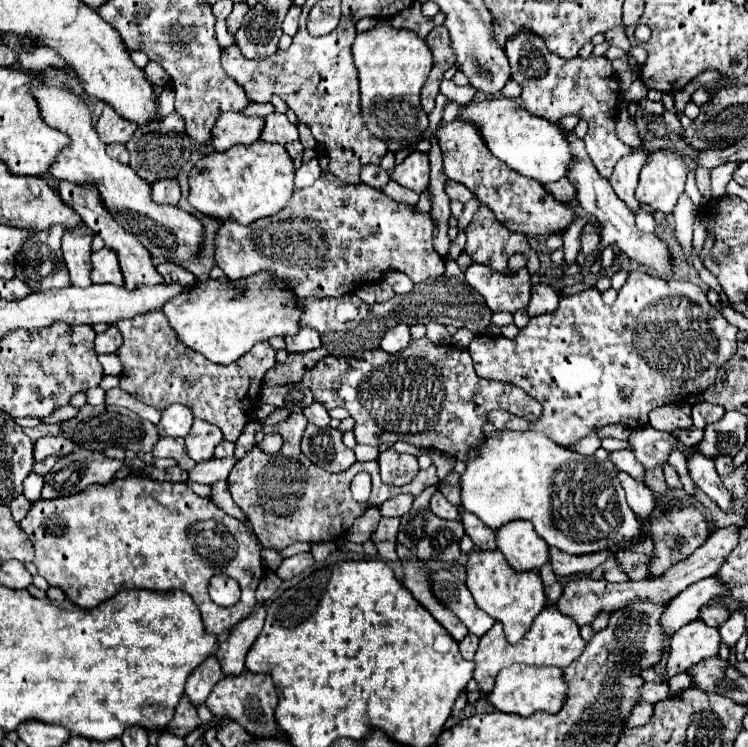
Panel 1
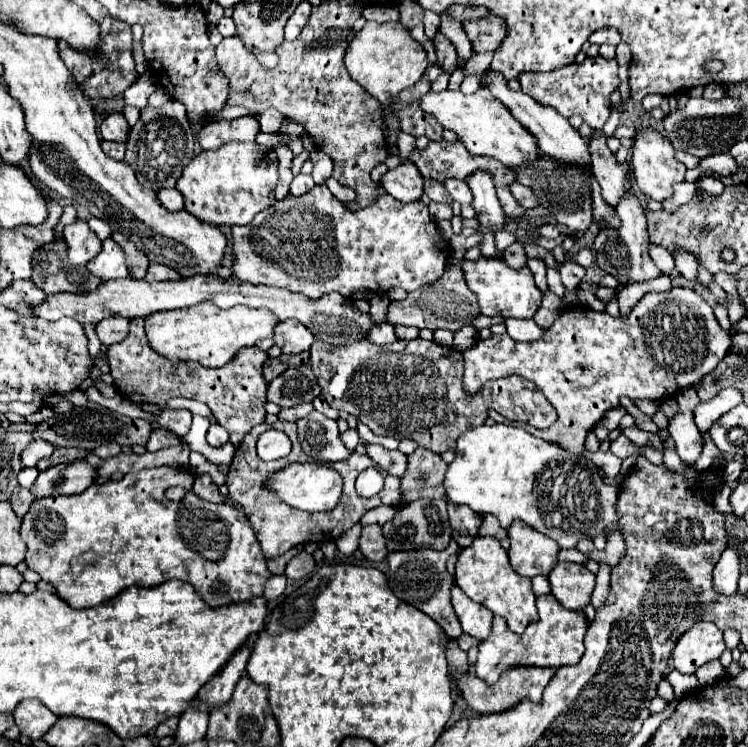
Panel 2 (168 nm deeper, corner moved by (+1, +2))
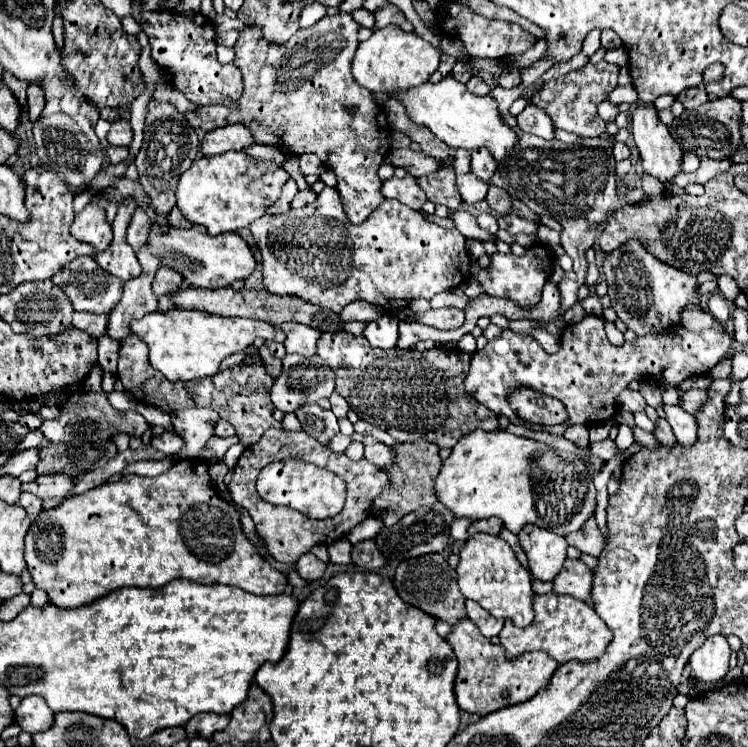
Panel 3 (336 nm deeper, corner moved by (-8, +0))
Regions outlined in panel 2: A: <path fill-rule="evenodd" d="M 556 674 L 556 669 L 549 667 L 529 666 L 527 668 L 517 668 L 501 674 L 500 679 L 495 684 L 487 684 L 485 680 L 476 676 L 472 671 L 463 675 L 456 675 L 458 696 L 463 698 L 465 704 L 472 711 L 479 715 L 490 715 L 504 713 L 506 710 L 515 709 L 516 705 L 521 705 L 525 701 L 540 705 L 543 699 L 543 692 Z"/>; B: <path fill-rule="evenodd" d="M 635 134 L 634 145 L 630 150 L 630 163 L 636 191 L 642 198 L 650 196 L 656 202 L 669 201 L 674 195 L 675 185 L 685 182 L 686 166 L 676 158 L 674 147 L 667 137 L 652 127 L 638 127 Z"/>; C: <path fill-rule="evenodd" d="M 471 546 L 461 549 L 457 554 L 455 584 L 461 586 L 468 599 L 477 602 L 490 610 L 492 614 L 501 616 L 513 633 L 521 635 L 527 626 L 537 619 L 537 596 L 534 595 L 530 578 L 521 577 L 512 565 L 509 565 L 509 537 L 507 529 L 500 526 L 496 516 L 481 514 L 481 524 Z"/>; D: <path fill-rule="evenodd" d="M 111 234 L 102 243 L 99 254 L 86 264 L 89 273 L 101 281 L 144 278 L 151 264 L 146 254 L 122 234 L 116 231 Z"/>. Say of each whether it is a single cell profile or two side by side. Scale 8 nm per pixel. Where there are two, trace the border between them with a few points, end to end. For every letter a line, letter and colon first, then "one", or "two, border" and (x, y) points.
A: one
B: one
C: two, border (477, 535), (491, 535), (506, 550)
D: two, border (111, 237), (124, 254), (124, 261), (129, 276)

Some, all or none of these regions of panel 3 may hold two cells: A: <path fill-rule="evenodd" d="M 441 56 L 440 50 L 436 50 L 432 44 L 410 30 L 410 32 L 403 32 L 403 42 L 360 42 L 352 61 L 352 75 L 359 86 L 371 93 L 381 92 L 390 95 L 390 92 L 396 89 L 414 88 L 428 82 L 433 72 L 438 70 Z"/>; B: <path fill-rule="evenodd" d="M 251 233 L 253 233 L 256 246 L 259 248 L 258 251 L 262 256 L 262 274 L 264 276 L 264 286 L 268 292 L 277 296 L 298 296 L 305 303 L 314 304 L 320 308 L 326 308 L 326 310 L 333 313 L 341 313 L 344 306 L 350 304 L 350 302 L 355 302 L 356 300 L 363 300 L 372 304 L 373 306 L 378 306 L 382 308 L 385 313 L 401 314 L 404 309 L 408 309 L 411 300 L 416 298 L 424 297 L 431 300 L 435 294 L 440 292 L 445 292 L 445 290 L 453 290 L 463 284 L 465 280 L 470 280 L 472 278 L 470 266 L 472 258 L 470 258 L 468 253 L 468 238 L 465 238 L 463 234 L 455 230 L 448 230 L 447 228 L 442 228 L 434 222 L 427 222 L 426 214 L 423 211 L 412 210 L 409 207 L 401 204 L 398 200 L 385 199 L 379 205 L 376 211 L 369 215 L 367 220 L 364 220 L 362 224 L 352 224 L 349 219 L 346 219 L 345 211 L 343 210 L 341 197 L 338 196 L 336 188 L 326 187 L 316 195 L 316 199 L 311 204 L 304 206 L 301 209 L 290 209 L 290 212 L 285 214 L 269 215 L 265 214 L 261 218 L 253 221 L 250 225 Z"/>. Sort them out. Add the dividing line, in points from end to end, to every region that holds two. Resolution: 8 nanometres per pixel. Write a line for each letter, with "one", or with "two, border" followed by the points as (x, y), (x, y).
A: one
B: one

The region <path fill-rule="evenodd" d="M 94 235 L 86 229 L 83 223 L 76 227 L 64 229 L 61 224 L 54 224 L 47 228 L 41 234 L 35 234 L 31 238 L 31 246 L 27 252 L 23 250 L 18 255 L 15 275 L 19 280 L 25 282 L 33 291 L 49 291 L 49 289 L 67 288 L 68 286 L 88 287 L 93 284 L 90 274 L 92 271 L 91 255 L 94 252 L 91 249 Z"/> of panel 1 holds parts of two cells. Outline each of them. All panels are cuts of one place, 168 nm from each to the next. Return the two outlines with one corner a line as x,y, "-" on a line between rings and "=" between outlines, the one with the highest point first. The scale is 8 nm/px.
83,223
64,229
62,233
62,252
73,286
88,287
93,284
90,278
93,237
=
54,224
31,238
27,252
18,255
15,275
33,291
49,291
71,286
62,252
64,227

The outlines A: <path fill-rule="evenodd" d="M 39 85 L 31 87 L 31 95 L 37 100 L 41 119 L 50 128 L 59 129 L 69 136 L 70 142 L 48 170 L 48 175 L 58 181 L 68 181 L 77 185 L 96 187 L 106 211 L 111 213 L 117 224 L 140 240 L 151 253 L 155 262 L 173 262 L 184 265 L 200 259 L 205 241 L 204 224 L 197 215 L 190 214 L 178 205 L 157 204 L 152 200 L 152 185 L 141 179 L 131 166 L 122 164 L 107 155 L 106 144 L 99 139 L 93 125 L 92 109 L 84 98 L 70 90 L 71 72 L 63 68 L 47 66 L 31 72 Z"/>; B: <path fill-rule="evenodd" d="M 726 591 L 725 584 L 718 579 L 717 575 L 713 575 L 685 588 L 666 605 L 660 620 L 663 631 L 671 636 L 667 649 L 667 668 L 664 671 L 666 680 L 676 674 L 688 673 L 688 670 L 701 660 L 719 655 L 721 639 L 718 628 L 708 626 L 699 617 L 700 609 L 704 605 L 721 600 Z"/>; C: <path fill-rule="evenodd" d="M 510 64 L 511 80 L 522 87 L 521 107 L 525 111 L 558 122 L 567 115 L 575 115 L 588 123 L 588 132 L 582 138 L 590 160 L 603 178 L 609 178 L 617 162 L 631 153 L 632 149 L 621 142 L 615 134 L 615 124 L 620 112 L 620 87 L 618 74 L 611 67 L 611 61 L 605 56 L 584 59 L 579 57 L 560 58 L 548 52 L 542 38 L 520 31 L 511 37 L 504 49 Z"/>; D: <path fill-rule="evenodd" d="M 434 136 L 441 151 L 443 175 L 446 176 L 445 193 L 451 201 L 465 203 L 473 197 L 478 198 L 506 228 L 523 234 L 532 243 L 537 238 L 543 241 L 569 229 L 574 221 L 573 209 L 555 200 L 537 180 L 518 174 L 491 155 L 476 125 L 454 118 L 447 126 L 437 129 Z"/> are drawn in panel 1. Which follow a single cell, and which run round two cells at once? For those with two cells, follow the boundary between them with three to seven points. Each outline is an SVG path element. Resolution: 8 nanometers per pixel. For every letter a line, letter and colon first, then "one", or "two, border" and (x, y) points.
A: one
B: two, border (698, 619), (685, 623), (670, 635)
C: one
D: two, border (446, 179), (462, 183), (474, 196)

